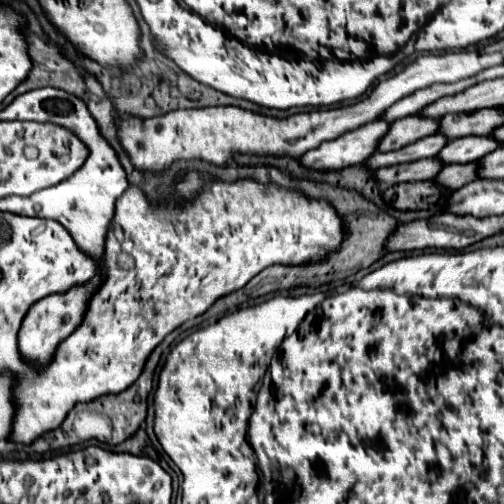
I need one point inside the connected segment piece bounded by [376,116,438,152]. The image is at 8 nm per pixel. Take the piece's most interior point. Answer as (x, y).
(406, 130)

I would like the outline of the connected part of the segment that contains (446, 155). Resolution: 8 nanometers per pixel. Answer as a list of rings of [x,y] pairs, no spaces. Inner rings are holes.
[[[468,136],[468,138],[456,138],[450,140],[438,154],[438,160],[444,160],[446,164],[468,164],[478,162],[488,152],[500,148],[500,144],[490,136]]]

